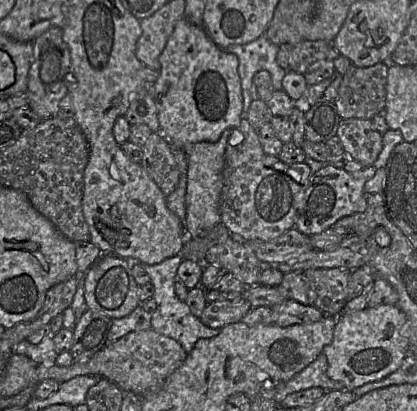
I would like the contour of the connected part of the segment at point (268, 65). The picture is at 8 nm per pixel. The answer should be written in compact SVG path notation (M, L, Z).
M266 35L247 44L231 45L226 52L238 57L238 73L241 80L244 117L253 101L251 89L254 86L253 77L260 70L267 70L272 77L275 90L283 90L282 81L287 70L277 62L280 46L272 43Z

